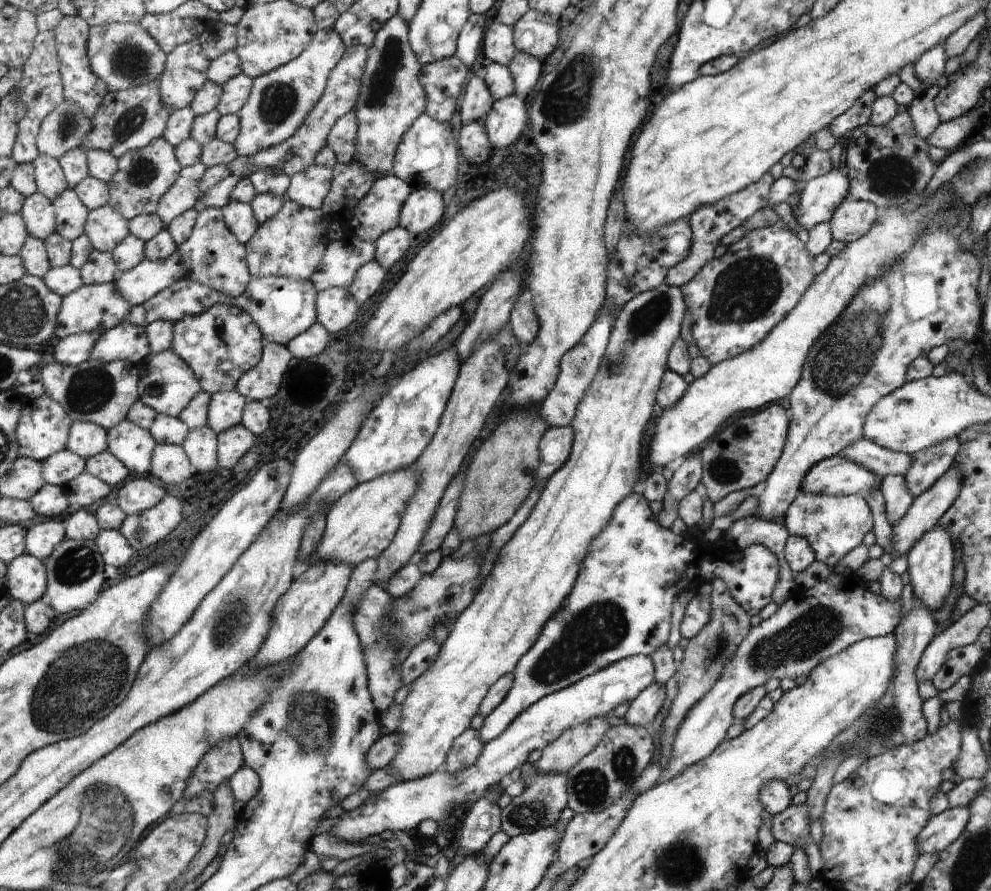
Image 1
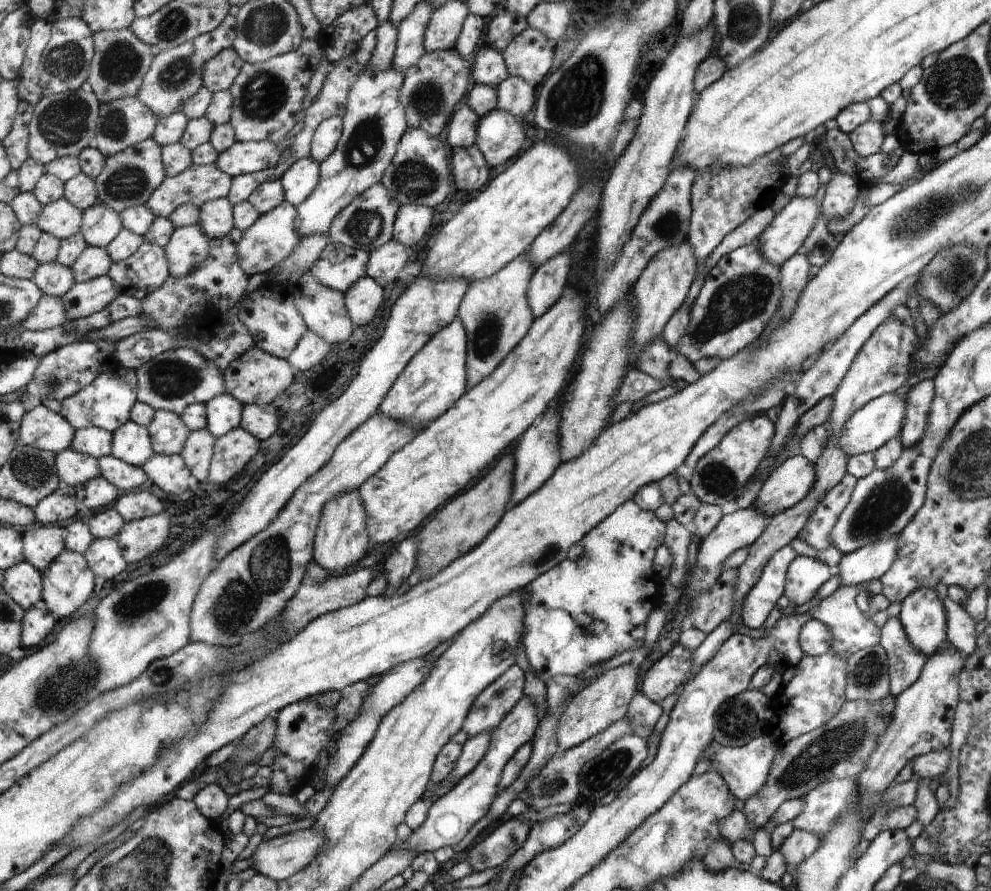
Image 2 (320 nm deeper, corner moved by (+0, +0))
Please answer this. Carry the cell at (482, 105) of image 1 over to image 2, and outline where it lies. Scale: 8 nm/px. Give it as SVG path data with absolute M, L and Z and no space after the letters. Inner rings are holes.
M461 104L448 125L448 144L453 148L475 144L479 116L467 104Z

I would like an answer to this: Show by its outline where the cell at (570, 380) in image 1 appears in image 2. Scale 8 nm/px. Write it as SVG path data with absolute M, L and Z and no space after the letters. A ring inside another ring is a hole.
M550 406L538 422L531 424L522 438L516 443L512 453L516 463L513 478L513 493L510 495L508 508L515 507L519 502L534 494L551 476L560 464L559 460L559 422L560 415L556 408Z

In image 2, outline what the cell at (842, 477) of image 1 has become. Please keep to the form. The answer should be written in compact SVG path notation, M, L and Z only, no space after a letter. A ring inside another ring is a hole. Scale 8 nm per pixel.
M804 455L786 458L767 476L750 507L770 519L804 500L814 481L816 468Z

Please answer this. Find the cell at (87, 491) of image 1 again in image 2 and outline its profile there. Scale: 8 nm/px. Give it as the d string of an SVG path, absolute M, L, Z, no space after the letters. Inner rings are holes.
M98 477L85 485L77 486L77 495L90 510L114 504L120 498L120 489L106 477Z

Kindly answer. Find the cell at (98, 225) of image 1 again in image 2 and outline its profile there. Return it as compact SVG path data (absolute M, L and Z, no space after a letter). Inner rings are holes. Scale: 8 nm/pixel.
M98 202L92 209L85 211L82 233L90 245L108 249L124 229L122 213L104 202Z

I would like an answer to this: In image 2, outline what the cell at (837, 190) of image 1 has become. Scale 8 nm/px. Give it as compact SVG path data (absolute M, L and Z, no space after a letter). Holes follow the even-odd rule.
M792 197L756 238L761 255L769 263L781 267L804 244L817 218L818 206L814 197Z

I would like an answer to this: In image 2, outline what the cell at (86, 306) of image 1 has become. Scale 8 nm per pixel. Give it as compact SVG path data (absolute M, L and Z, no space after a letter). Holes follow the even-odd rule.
M46 295L33 314L23 322L22 328L29 331L47 331L58 328L70 319L63 298Z

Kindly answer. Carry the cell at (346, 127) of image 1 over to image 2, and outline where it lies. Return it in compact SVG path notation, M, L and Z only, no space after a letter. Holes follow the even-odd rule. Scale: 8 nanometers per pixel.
M330 117L322 121L313 134L311 157L319 163L328 160L330 154L337 148L338 141L344 129L344 118Z

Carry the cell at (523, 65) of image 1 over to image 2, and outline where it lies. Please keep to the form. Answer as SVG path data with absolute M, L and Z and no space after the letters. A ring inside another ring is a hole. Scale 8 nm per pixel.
M509 76L497 86L497 108L517 116L526 116L534 106L534 88L525 79Z

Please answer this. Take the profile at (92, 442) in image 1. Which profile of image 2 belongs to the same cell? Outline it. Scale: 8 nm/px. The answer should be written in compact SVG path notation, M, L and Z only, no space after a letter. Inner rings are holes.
M102 427L77 429L73 449L101 459L113 454L114 439L115 433Z

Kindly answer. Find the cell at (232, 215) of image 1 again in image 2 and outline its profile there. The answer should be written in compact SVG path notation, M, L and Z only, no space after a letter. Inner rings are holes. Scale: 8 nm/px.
M229 197L210 201L201 208L201 226L213 239L224 238L233 226L233 203Z

